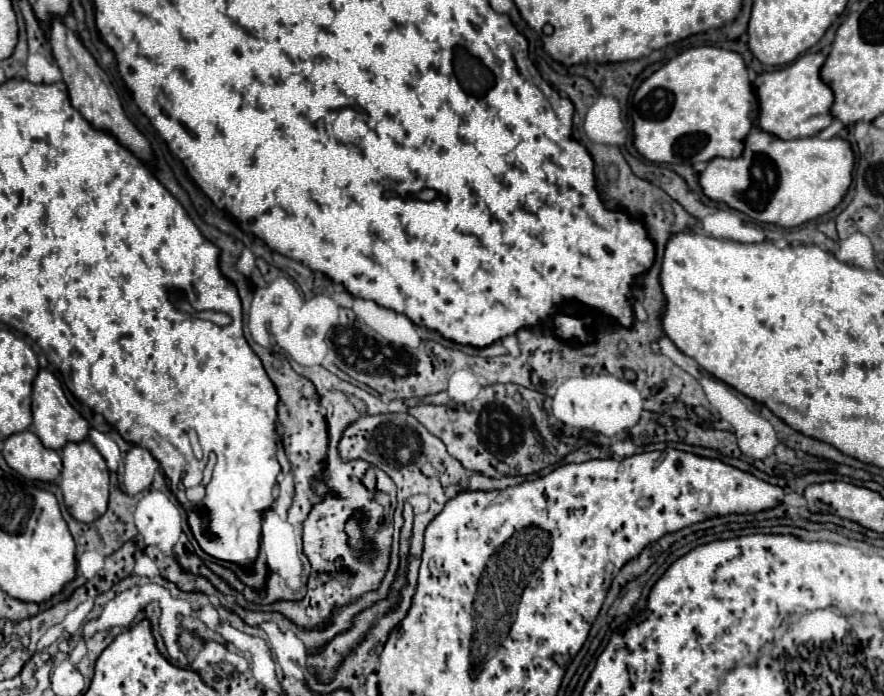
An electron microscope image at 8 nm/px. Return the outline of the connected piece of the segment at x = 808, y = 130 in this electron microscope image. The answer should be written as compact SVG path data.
M809 52L809 54L803 54L799 60L791 62L791 66L785 66L775 72L765 72L755 78L753 86L759 100L759 110L761 110L759 126L765 132L771 132L781 140L807 138L807 136L817 136L821 130L825 130L833 122L831 104L835 96L831 86L819 78L823 62L825 62L823 54Z

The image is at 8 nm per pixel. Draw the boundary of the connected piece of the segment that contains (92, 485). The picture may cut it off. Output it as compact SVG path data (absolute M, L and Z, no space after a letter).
M69 442L63 452L63 472L61 472L61 492L65 506L69 514L79 520L79 522L95 522L101 514L107 510L107 500L109 500L109 470L103 460L103 456L97 452L97 448L89 442Z

